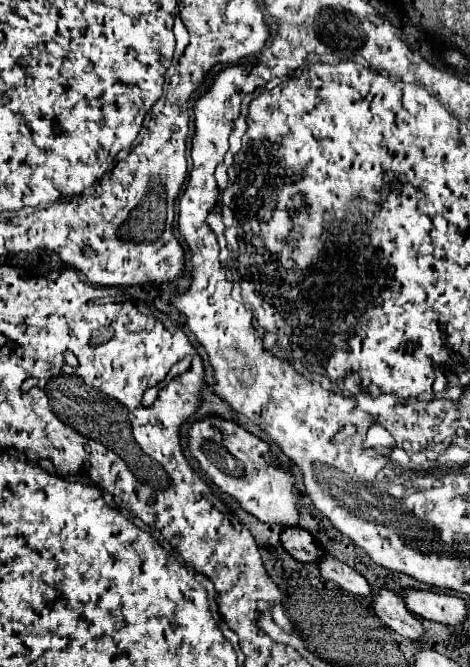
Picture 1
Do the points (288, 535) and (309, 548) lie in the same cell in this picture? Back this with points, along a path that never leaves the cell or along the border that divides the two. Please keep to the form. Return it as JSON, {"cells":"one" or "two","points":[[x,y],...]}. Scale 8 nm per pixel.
{"cells":"one","points":[[299,540]]}

